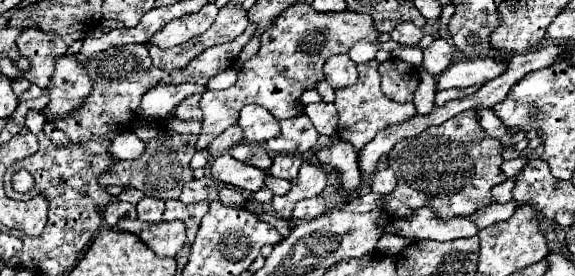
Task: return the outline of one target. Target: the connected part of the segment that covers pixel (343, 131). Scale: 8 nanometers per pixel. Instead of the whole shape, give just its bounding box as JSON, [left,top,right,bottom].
[335,60,417,152]

